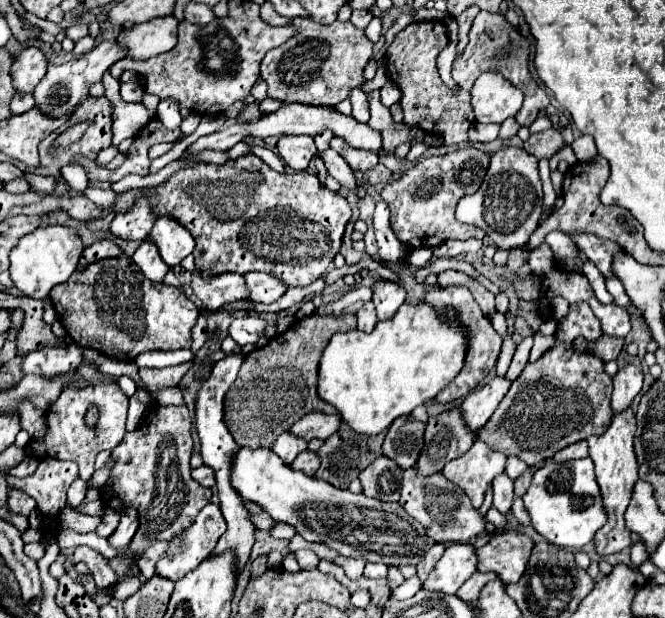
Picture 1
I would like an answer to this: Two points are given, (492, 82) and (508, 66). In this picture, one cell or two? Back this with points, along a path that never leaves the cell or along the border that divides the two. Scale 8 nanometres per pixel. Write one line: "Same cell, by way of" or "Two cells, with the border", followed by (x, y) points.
Two cells, with the border (470, 91), (481, 74), (485, 72), (501, 73), (505, 80), (512, 82), (524, 94), (524, 102), (521, 109), (515, 114), (515, 117)

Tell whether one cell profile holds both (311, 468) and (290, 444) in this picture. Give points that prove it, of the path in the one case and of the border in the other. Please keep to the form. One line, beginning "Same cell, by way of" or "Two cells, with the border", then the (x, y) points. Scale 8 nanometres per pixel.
Two cells, with the border (290, 465), (294, 462), (294, 459), (297, 457), (297, 454), (300, 454), (302, 451), (308, 450)

